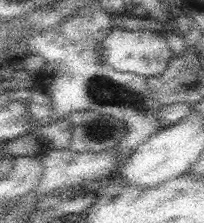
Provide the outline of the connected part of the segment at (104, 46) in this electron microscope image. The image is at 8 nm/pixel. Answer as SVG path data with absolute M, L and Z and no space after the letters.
M121 27L113 28L111 33L100 43L105 63L122 74L132 74L147 77L161 75L169 62L174 58L171 47L167 44L166 32L150 30L128 30Z

